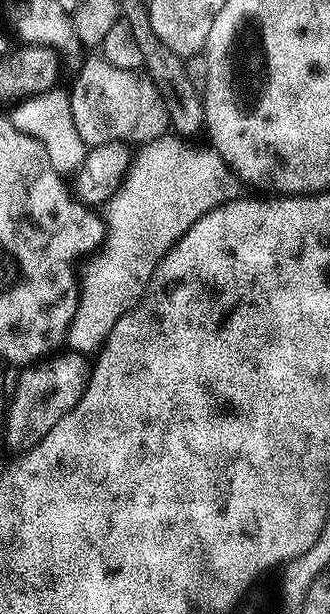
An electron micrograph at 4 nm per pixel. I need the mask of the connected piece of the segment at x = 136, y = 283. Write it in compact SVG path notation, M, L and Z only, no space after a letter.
M168 132L162 138L154 138L152 142L140 145L139 155L130 159L123 181L107 199L107 211L102 211L101 214L105 223L102 245L86 259L88 262L83 274L81 270L78 279L79 303L73 312L71 323L67 325L65 342L72 351L98 351L109 332L113 332L113 324L117 324L125 312L132 310L143 299L157 264L175 247L177 240L181 240L181 236L185 236L185 232L189 232L189 228L193 228L193 224L197 224L205 212L240 197L239 178L228 168L222 156L212 150L210 145L194 146L191 142L194 141Z

